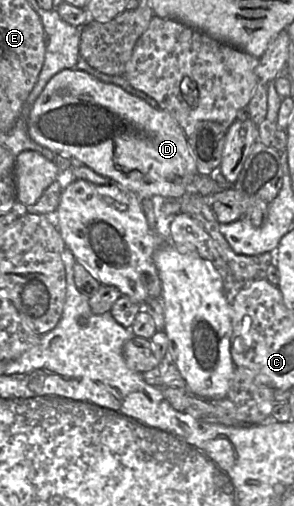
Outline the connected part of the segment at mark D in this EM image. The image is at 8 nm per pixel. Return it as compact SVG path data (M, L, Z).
M78 69L63 70L49 80L29 111L27 126L29 137L40 146L51 150L55 154L60 154L64 157L70 157L74 161L91 168L99 175L109 178L124 189L136 194L140 199L152 198L154 196L183 196L184 194L188 193L187 186L198 173L195 159L188 146L188 137L184 134L181 127L167 111L162 109L155 109L143 99L129 94L121 87L102 82L97 78L89 75L88 73Z

